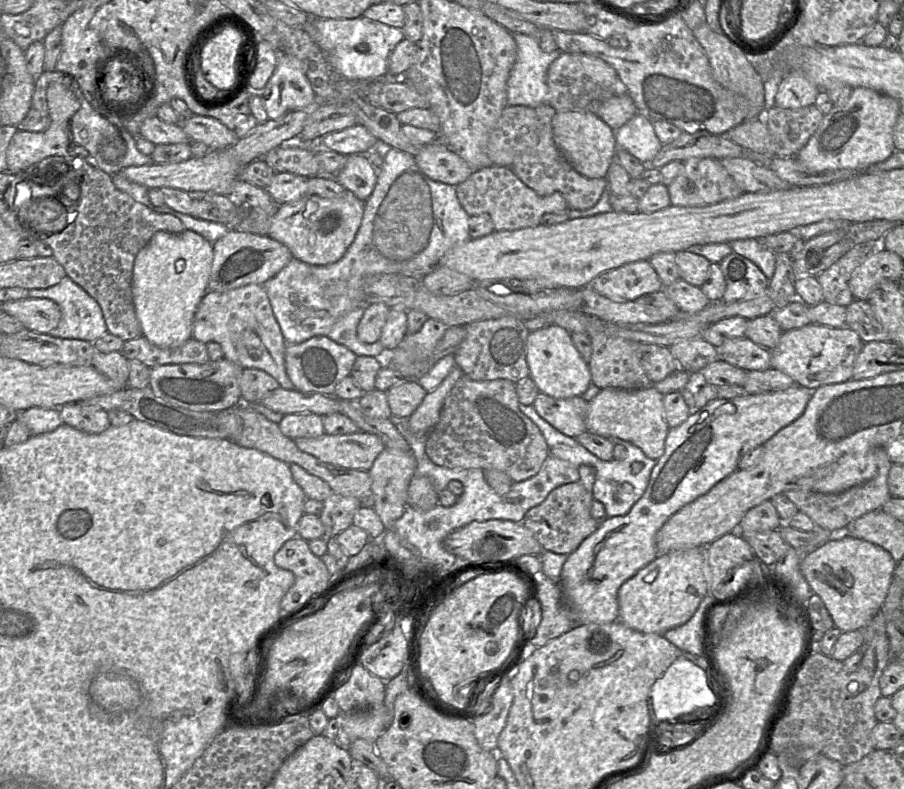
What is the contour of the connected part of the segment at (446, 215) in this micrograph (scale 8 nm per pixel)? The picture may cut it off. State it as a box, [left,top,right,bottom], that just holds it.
[262,148,470,344]

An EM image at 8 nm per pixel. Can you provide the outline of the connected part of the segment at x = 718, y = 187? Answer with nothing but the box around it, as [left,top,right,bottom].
[668,157,744,207]

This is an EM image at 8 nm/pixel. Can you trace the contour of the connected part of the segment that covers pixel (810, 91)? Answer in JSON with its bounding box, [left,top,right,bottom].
[775,73,820,109]

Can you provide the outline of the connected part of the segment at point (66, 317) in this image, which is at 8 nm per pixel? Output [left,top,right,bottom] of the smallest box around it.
[28,275,108,343]

